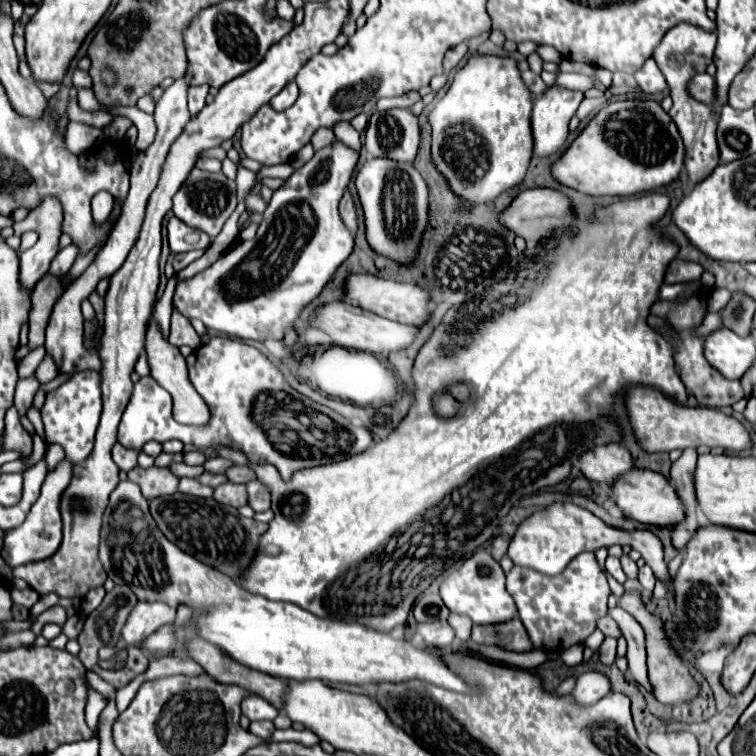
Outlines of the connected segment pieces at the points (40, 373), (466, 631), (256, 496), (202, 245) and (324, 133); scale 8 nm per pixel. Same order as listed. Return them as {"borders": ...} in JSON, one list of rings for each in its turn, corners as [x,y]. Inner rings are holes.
{"borders":[[[[46,355],[34,375],[36,375],[36,379],[38,379],[40,385],[46,385],[48,381],[52,381],[52,379],[58,375],[58,369],[56,369],[56,363],[52,361],[52,357]]],[[[450,613],[448,623],[450,623],[450,625],[452,625],[452,629],[456,631],[458,641],[468,641],[468,639],[470,639],[470,629],[472,629],[472,621],[470,621],[470,617]]],[[[252,481],[246,487],[248,487],[248,505],[254,511],[268,511],[270,509],[268,487],[264,487],[260,481]]],[[[170,217],[166,229],[168,229],[168,241],[170,241],[172,253],[184,253],[184,251],[192,251],[192,249],[206,249],[210,245],[210,237],[204,231],[188,227],[178,217]]],[[[318,129],[318,131],[314,133],[314,137],[312,137],[312,147],[318,151],[318,149],[330,145],[332,141],[334,141],[334,133],[332,133],[332,129]]]]}

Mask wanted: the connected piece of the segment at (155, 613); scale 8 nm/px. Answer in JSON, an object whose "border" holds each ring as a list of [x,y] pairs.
{"border":[[[138,603],[132,609],[132,615],[128,615],[128,621],[124,623],[122,637],[128,645],[140,645],[144,637],[150,637],[156,629],[164,625],[172,625],[176,617],[176,609],[164,605],[164,603]]]}

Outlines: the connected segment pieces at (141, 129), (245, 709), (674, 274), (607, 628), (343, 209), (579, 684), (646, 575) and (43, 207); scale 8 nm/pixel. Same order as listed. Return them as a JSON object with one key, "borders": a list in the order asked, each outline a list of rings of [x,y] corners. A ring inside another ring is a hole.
{"borders":[[[[124,107],[120,111],[114,111],[114,115],[124,115],[128,119],[132,119],[132,123],[138,127],[138,139],[136,139],[136,149],[142,151],[150,145],[150,141],[156,135],[156,123],[154,117],[136,109],[136,107]]],[[[250,695],[242,701],[242,713],[250,719],[250,721],[262,721],[262,719],[268,719],[268,721],[274,721],[278,717],[278,709],[274,705],[268,705],[268,701],[264,701],[262,697],[256,697],[256,695]]],[[[672,261],[666,277],[664,277],[664,283],[690,283],[690,281],[698,281],[700,275],[704,273],[702,265],[700,263],[694,263],[694,261]]],[[[606,615],[606,617],[602,617],[600,621],[598,621],[598,629],[604,633],[604,635],[612,635],[612,637],[622,637],[622,631],[620,631],[620,627],[618,627],[618,623],[610,617],[610,615]]],[[[346,191],[344,197],[340,199],[340,217],[342,217],[344,225],[346,225],[352,233],[358,229],[358,225],[356,225],[356,209],[354,209],[354,201],[352,201],[352,197],[350,197],[348,191]]],[[[586,671],[578,677],[576,681],[576,689],[572,693],[572,699],[580,705],[590,705],[600,701],[604,695],[608,695],[612,691],[610,679],[604,673],[598,671]]],[[[644,565],[642,569],[640,569],[640,575],[638,575],[638,581],[642,583],[642,587],[644,589],[654,589],[654,583],[656,583],[656,577],[654,577],[654,573],[652,573],[652,569],[648,567],[648,565]]],[[[44,197],[44,201],[40,201],[38,209],[30,211],[24,221],[14,223],[16,235],[22,235],[28,229],[38,233],[36,245],[20,255],[22,285],[34,287],[38,283],[38,279],[44,273],[48,273],[52,259],[60,251],[58,249],[58,241],[62,235],[60,221],[62,221],[60,201],[56,201],[56,197]]]]}

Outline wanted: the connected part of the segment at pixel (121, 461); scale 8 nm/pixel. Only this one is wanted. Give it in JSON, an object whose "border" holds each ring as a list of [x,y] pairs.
{"border":[[[116,443],[114,449],[112,449],[112,459],[114,459],[114,463],[116,463],[122,471],[130,471],[132,467],[136,467],[138,453],[140,453],[140,451],[134,451],[134,449],[128,449],[128,447]]]}

